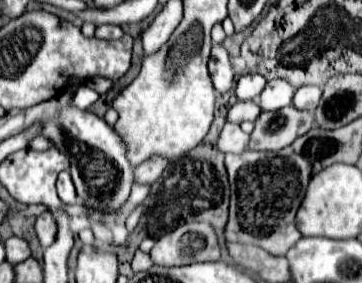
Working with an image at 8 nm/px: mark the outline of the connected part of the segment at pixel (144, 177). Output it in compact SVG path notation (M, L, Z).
M152 155L142 165L136 167L136 181L138 183L154 183L160 179L164 169L168 167L168 159L162 159L160 155Z

